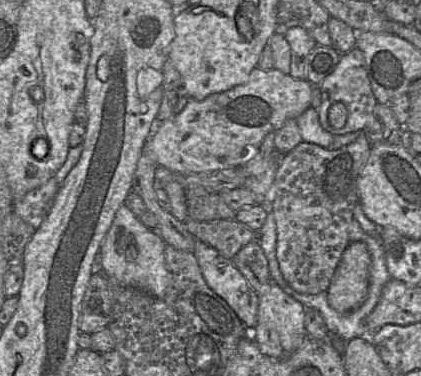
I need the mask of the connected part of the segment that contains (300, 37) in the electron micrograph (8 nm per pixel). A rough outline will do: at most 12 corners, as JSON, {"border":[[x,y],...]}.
{"border":[[299,26],[283,36],[291,48],[289,75],[307,80],[316,41]]}

